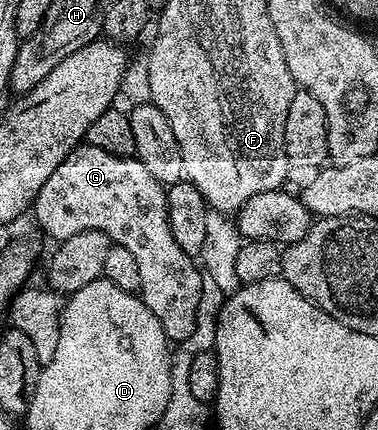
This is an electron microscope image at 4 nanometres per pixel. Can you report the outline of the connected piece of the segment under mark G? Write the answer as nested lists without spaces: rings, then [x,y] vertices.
[[[88,145],[76,147],[70,155],[61,162],[59,169],[47,177],[43,189],[35,197],[31,215],[37,218],[37,223],[53,238],[60,241],[67,237],[75,237],[75,233],[98,231],[109,238],[110,244],[128,249],[139,264],[139,292],[147,309],[155,313],[157,320],[163,325],[163,333],[170,341],[189,339],[197,327],[197,310],[201,307],[201,281],[203,271],[195,262],[194,256],[183,253],[171,233],[171,225],[167,221],[166,188],[136,157],[128,155],[112,155],[103,149],[95,149]]]

